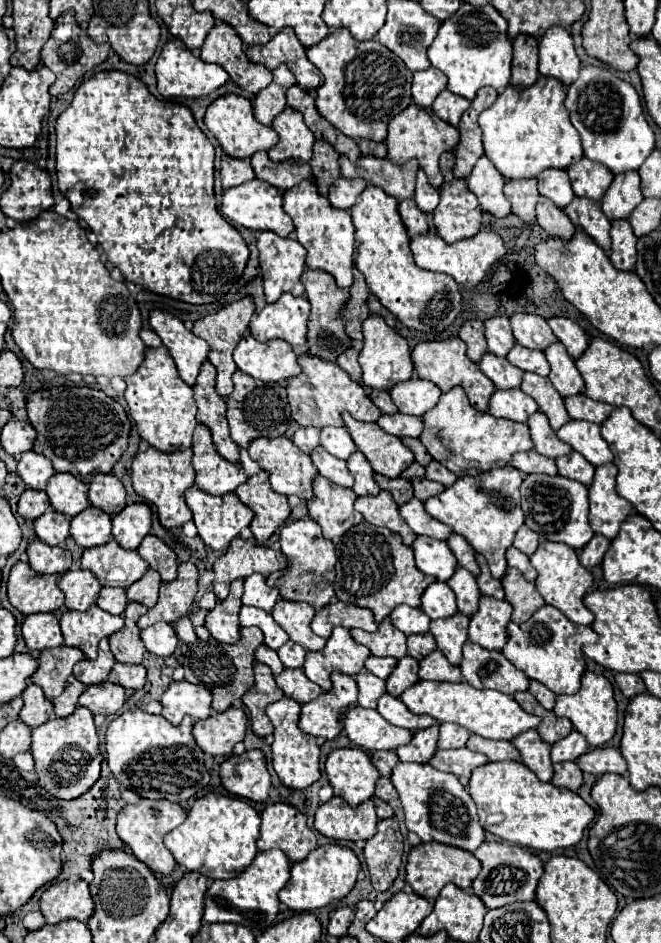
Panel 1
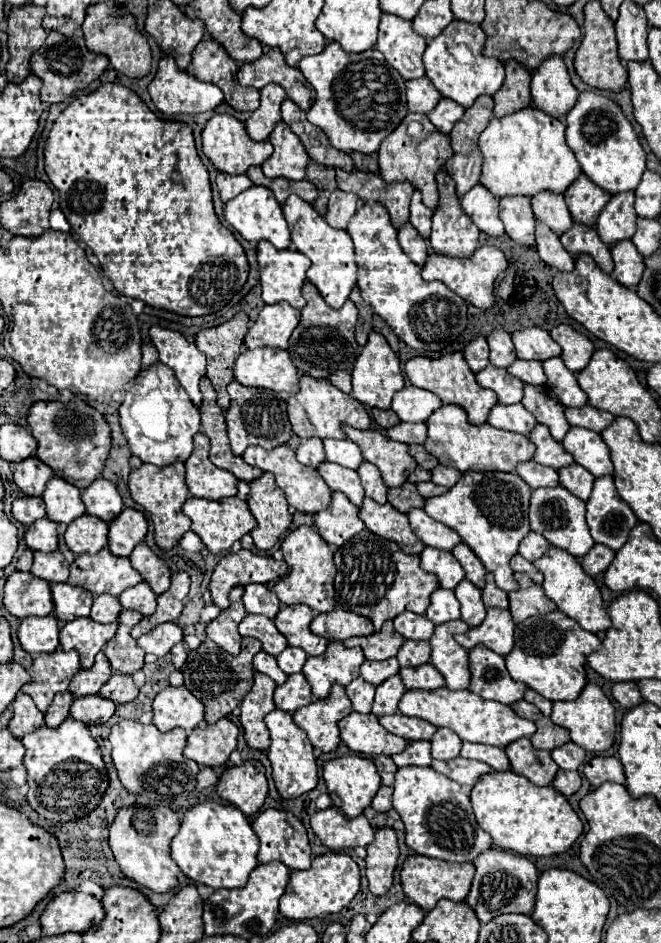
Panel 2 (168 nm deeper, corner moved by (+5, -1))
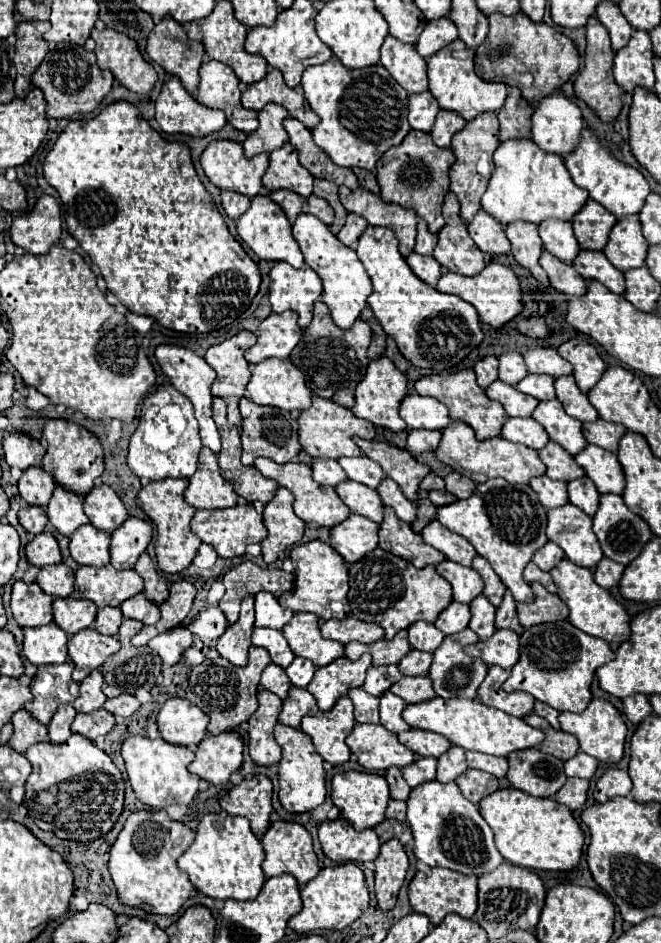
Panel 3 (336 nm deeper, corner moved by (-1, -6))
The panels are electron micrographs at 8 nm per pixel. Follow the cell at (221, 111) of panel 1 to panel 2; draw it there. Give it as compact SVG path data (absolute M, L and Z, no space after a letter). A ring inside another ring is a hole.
M225 113L225 115L215 115L213 119L207 121L203 129L203 153L215 165L217 171L229 175L245 175L249 167L263 165L271 157L273 145L269 141L261 141L261 143L251 141L243 123L237 121L233 115Z

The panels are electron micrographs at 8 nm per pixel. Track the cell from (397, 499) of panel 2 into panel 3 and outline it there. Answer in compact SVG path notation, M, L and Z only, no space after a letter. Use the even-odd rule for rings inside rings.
M419 490L419 498L417 498L415 506L417 506L417 518L411 522L411 526L413 526L415 532L421 532L421 528L423 528L425 524L429 524L429 520L435 518L435 510L437 510L437 506L429 502L425 490Z

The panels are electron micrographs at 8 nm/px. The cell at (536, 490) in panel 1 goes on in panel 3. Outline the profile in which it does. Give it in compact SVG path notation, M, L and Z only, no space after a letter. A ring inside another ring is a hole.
M573 504L547 510L547 538L559 544L577 566L595 568L603 558L601 546L591 530L591 518Z

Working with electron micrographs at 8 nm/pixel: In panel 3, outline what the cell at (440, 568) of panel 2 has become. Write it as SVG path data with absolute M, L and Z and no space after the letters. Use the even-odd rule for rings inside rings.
M443 560L435 566L435 570L439 576L443 576L453 586L453 600L457 602L469 604L469 600L473 600L475 596L483 592L481 576L469 566L461 566L457 562Z

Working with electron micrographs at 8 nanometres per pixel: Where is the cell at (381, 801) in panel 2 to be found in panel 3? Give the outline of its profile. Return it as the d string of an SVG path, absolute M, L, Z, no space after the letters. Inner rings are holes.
M389 800L389 804L387 804L387 812L385 812L385 816L387 818L391 818L391 820L405 820L405 802L403 800Z

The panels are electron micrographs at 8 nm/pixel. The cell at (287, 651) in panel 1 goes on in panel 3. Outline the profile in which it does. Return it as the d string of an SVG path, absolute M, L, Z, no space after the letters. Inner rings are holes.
M295 658L295 660L285 668L285 672L287 672L287 676L289 676L289 680L291 680L293 686L305 688L305 686L311 682L313 674L315 674L315 666L311 664L311 660Z

